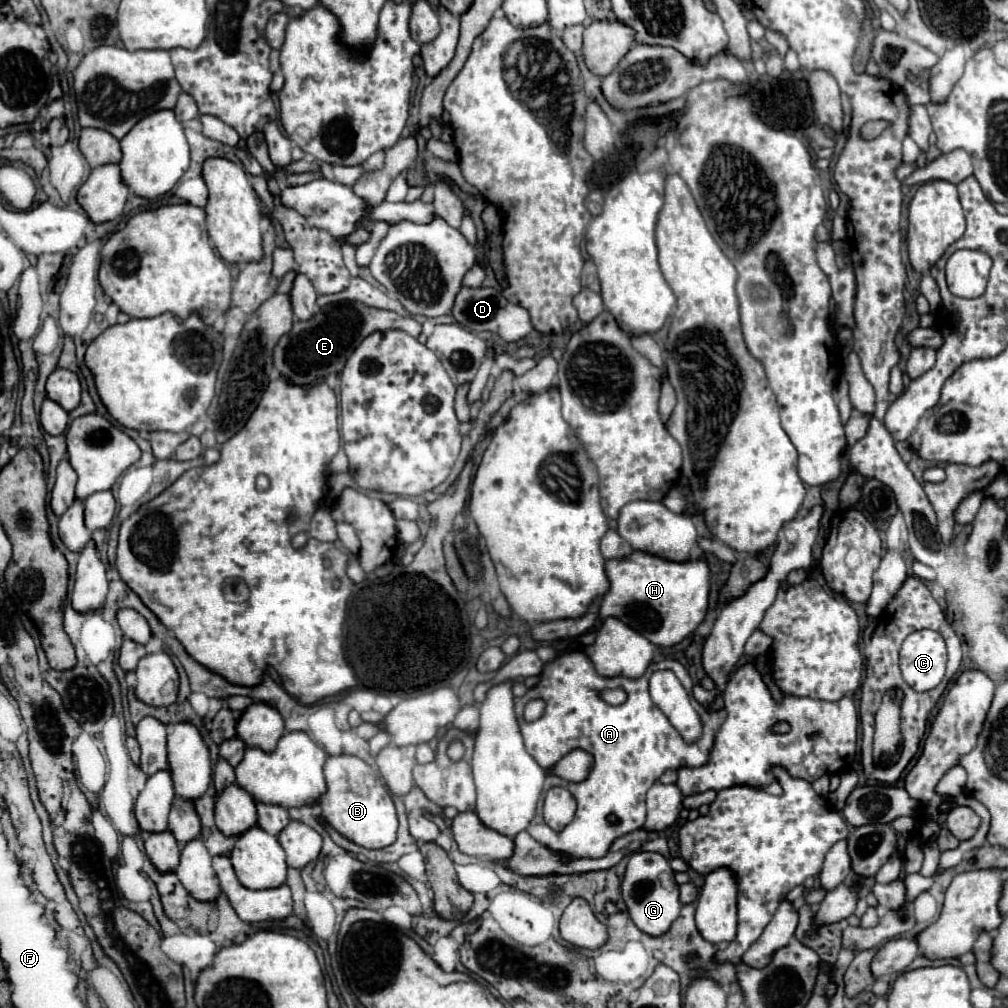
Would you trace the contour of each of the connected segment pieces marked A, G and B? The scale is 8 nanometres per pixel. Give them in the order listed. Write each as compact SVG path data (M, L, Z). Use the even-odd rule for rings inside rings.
M568 651L556 657L554 661L550 661L548 665L544 665L540 673L540 683L528 689L524 697L516 697L514 709L516 709L516 717L518 717L520 733L524 737L526 751L538 761L540 767L544 769L552 767L554 763L560 761L560 757L564 757L572 749L586 749L594 755L594 767L586 781L570 783L556 775L548 775L544 781L544 791L556 785L572 791L578 803L572 823L568 823L562 831L550 829L544 817L540 815L542 813L542 805L540 805L534 821L526 829L532 839L542 843L550 851L560 853L564 861L584 859L584 857L588 859L604 857L614 839L640 829L646 821L646 791L650 789L650 785L654 785L656 779L660 779L660 775L666 769L680 769L686 765L702 767L710 759L716 731L726 719L724 707L720 707L718 703L710 703L704 709L704 705L700 705L692 697L692 679L678 661L652 663L646 675L640 679L626 679L626 677L606 679L606 677L596 675L594 665L584 651ZM658 669L670 669L676 673L680 683L688 691L694 709L702 717L702 723L704 723L702 737L690 745L684 743L684 739L672 727L668 717L650 701L648 677ZM616 687L622 687L628 695L628 699L622 705L612 707L598 697L602 689L616 689ZM530 699L544 699L546 711L538 721L526 723L522 717L522 711ZM610 813L620 817L618 825L612 825L606 819Z
M638 851L630 857L626 875L622 881L622 897L628 907L630 919L636 923L640 931L644 931L650 937L660 937L666 931L670 931L672 923L680 915L680 901L678 901L678 885L672 885L672 869L668 861L660 853L648 853ZM662 879L668 879L670 885L666 885Z
M354 755L328 757L324 763L324 775L328 791L318 799L318 805L330 827L366 849L382 849L396 841L396 807L380 775L368 763Z

